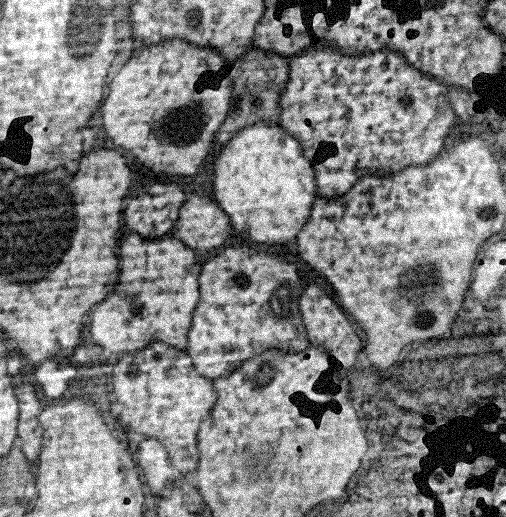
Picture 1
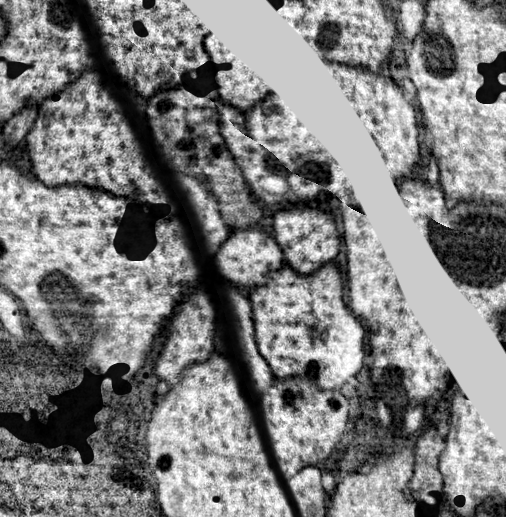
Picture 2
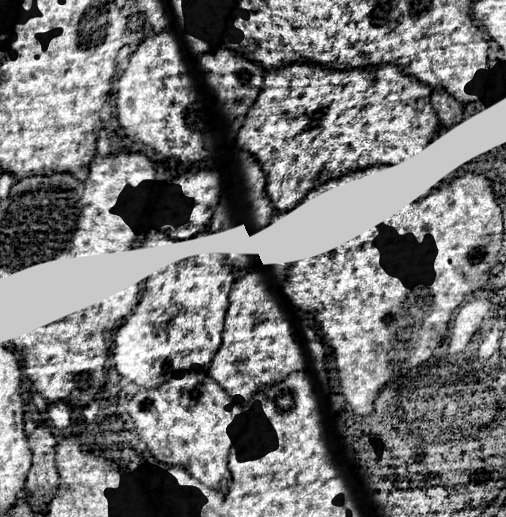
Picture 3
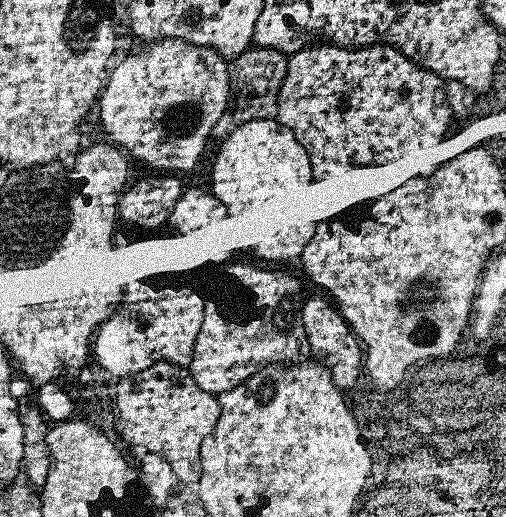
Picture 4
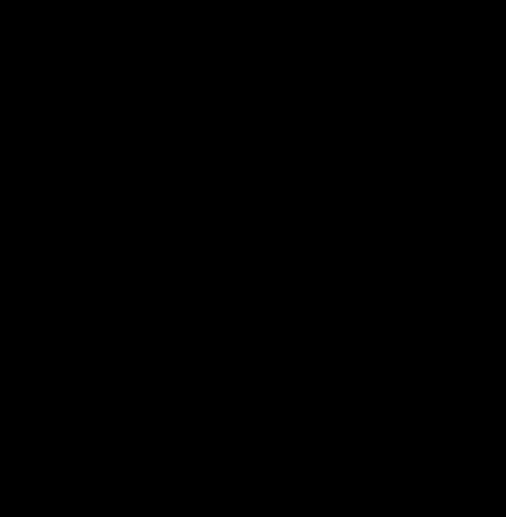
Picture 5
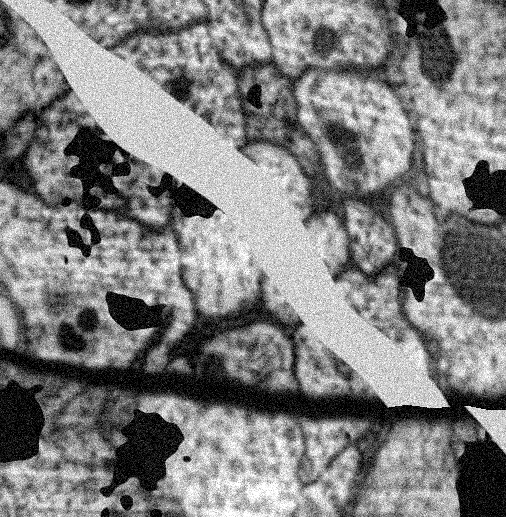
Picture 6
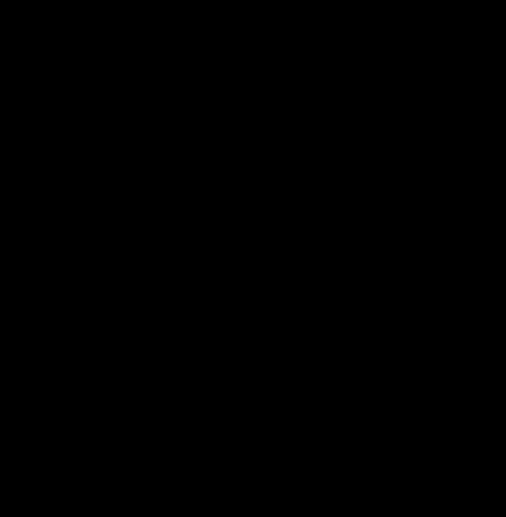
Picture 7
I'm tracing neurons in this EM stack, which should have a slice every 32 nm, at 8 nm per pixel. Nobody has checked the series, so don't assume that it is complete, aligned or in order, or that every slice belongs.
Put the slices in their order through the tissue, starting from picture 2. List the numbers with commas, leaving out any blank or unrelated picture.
2, 3, 6, 4, 1

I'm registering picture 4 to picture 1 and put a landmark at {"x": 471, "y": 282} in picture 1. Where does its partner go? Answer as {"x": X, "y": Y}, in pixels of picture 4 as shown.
{"x": 475, "y": 295}

